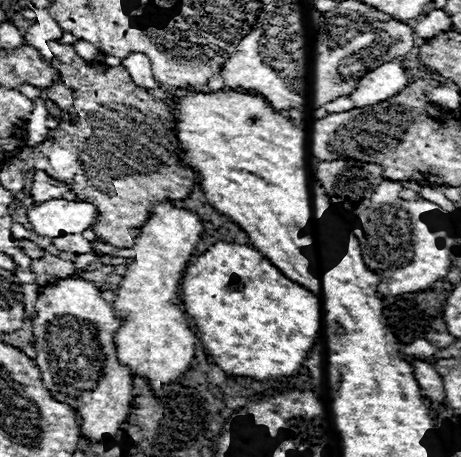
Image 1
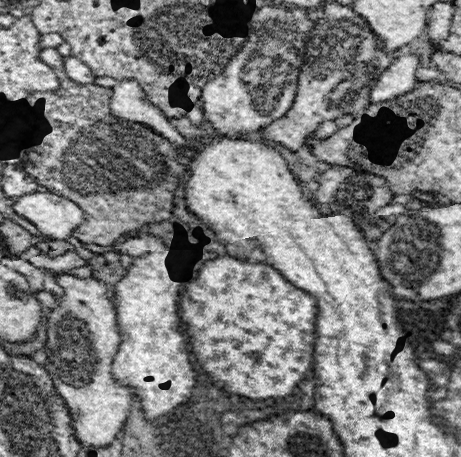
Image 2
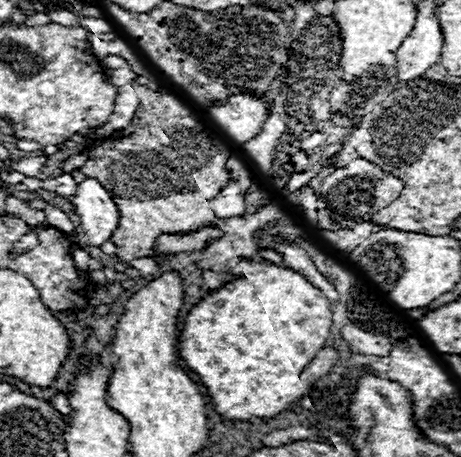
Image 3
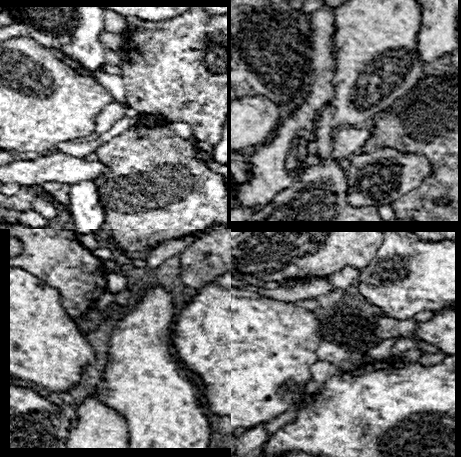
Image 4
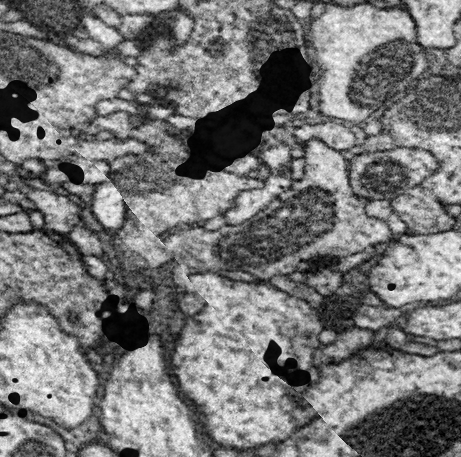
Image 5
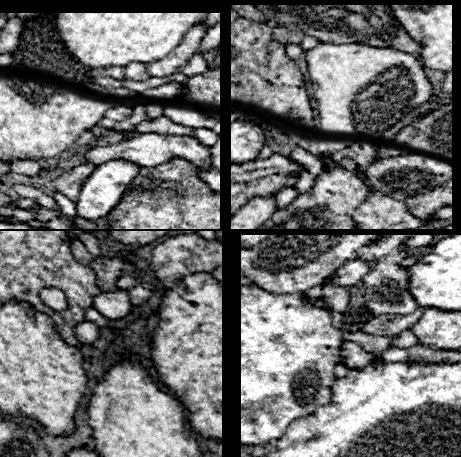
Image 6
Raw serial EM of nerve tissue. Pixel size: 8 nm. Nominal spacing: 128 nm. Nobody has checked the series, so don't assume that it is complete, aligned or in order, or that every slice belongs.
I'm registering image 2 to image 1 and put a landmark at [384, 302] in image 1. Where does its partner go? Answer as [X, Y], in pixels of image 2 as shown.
[413, 306]

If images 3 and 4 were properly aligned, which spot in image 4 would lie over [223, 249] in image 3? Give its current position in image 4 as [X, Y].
[214, 243]

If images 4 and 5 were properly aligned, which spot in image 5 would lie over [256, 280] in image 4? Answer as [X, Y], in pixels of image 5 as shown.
[252, 267]

